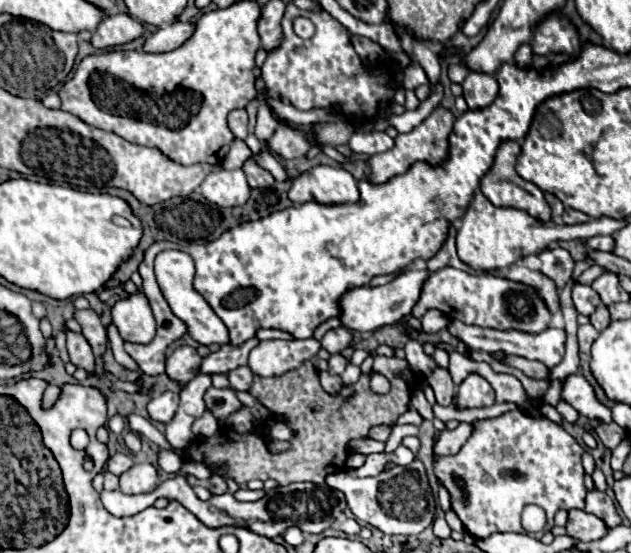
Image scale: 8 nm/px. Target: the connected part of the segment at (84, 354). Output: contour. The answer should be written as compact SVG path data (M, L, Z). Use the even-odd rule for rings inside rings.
M66 332L66 336L68 336L70 362L76 368L84 368L90 376L94 376L94 354L92 354L92 348L86 342L86 338L82 334L74 334L74 332Z

